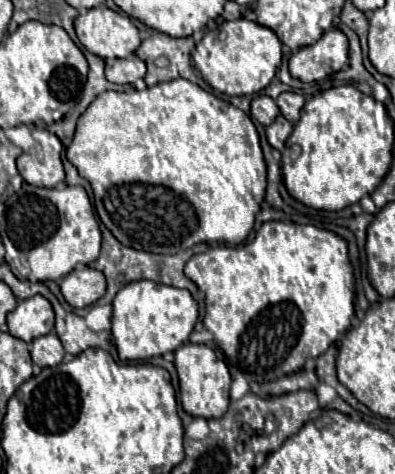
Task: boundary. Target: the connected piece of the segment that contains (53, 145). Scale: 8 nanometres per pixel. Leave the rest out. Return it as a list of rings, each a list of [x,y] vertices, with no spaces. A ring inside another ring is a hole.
[[[32,128],[32,136],[42,144],[42,160],[36,154],[22,152],[16,160],[20,176],[32,186],[54,188],[64,182],[64,168],[62,168],[62,144],[60,140],[44,128]]]

